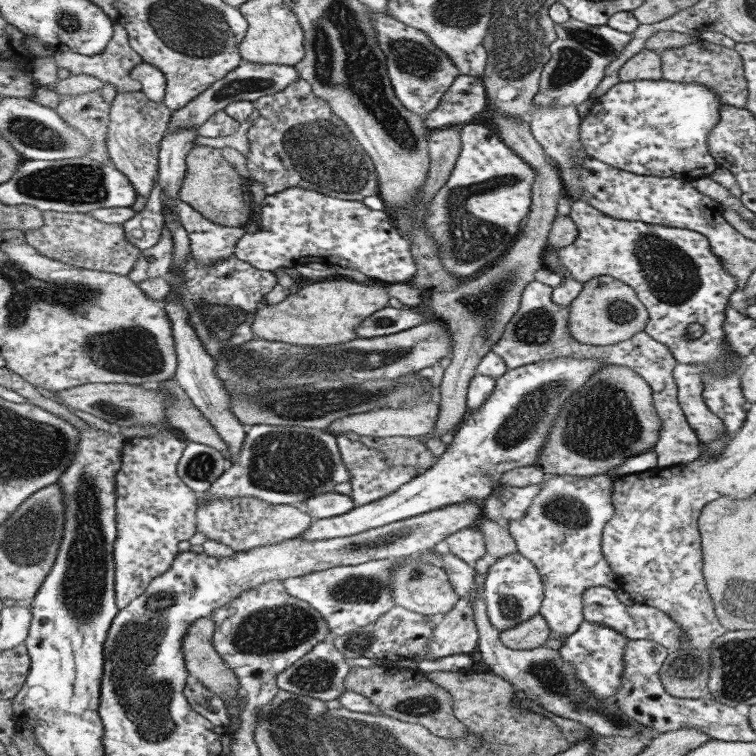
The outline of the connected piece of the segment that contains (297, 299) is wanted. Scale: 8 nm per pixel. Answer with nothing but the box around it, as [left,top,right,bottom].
[250,278,389,347]

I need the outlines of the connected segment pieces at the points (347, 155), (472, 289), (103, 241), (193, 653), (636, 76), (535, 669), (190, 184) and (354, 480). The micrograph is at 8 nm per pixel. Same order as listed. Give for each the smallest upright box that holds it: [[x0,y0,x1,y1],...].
[[246,78,379,202],[418,106,566,443],[25,211,141,276],[182,617,242,704],[619,49,663,81],[430,548,643,738],[180,145,252,227],[334,434,420,506]]

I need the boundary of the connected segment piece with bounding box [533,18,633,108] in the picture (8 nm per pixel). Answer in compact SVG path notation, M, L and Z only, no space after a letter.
M571 18L568 22L563 22L562 24L556 24L555 31L557 32L557 37L549 46L551 57L541 72L539 90L534 95L533 106L551 106L552 108L577 106L588 100L592 96L594 89L604 78L606 67L623 51L623 48L626 48L626 45L633 37L632 34L614 30L608 25L592 27L575 18Z

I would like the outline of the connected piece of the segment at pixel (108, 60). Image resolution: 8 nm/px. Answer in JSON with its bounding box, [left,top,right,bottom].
[53,24,143,92]

